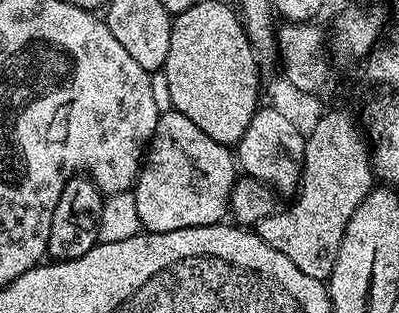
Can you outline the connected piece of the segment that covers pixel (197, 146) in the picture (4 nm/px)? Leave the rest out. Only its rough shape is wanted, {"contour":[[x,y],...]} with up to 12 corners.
{"contour":[[171,108],[138,180],[152,234],[219,225],[236,158]]}

